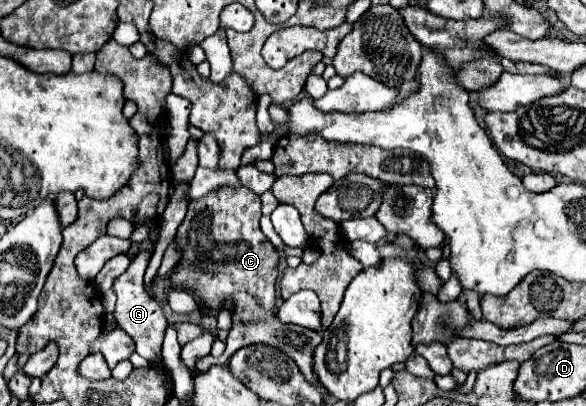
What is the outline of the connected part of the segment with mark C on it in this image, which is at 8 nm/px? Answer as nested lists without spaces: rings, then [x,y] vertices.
[[[220,186],[202,198],[188,202],[186,218],[178,226],[176,234],[184,254],[178,262],[180,270],[176,270],[176,278],[170,280],[180,288],[194,290],[214,312],[226,298],[236,302],[234,322],[228,332],[224,354],[220,358],[210,354],[205,356],[196,363],[195,369],[206,372],[213,365],[224,366],[236,350],[260,342],[284,350],[284,354],[294,358],[308,382],[316,384],[316,378],[312,378],[312,350],[322,342],[322,334],[302,326],[280,326],[280,322],[276,322],[276,266],[280,256],[272,242],[262,234],[258,224],[260,216],[260,196],[244,186]]]

